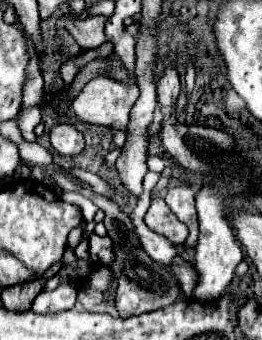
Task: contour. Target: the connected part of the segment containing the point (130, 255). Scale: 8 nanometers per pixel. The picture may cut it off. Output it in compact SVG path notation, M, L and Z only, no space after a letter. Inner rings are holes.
M57 163L47 165L47 167L43 169L43 175L45 175L45 177L51 177L51 179L53 179L61 189L65 189L65 191L77 191L77 193L85 195L87 199L91 199L91 201L105 213L105 221L103 221L103 223L105 223L105 227L107 227L107 231L109 231L107 235L109 235L111 241L113 241L113 253L115 253L115 257L113 257L113 261L111 261L109 267L111 267L113 275L117 277L115 305L117 305L117 311L119 311L121 317L141 315L141 313L145 313L145 311L163 309L163 307L173 305L173 303L179 299L181 287L179 287L175 275L171 273L169 267L165 267L165 265L161 265L161 263L155 263L155 261L143 251L143 247L141 247L141 243L139 243L139 237L135 235L135 227L133 227L133 223L131 223L131 217L129 217L127 213L123 213L121 207L119 207L115 201L111 201L111 199L107 199L107 197L103 197L103 195L97 195L87 183L83 183L83 181L77 179L77 177L71 177L71 175L69 175L63 167L59 167Z

